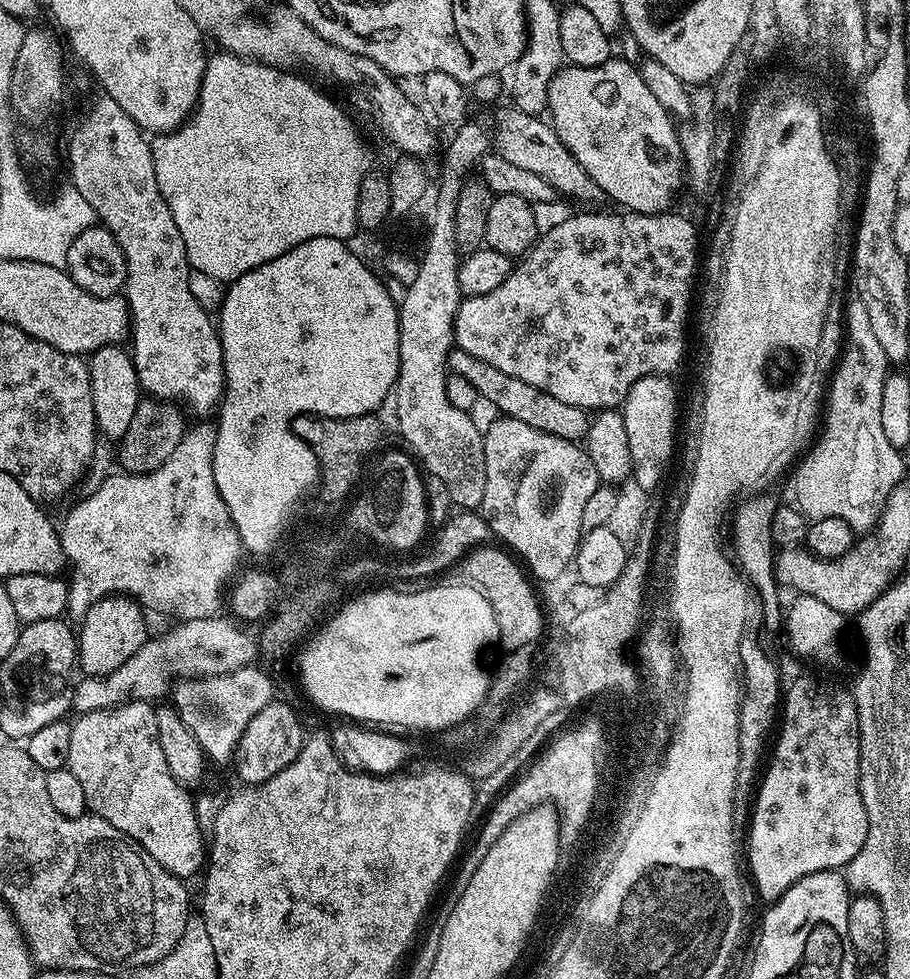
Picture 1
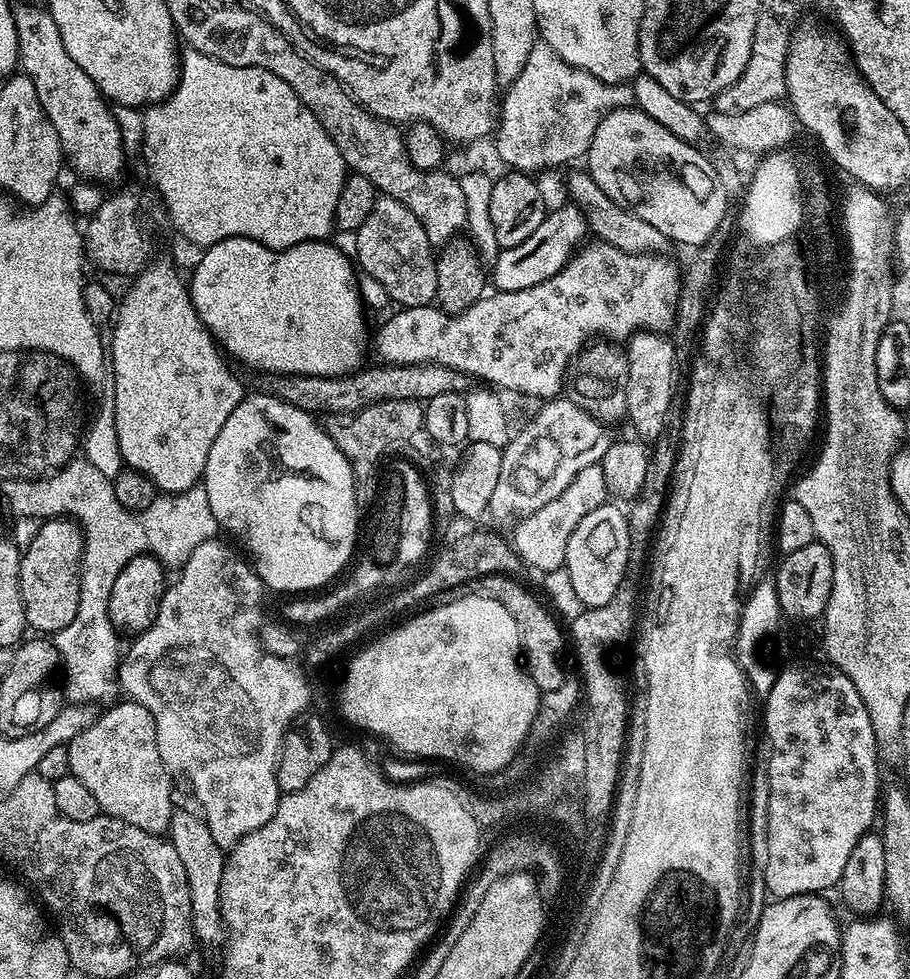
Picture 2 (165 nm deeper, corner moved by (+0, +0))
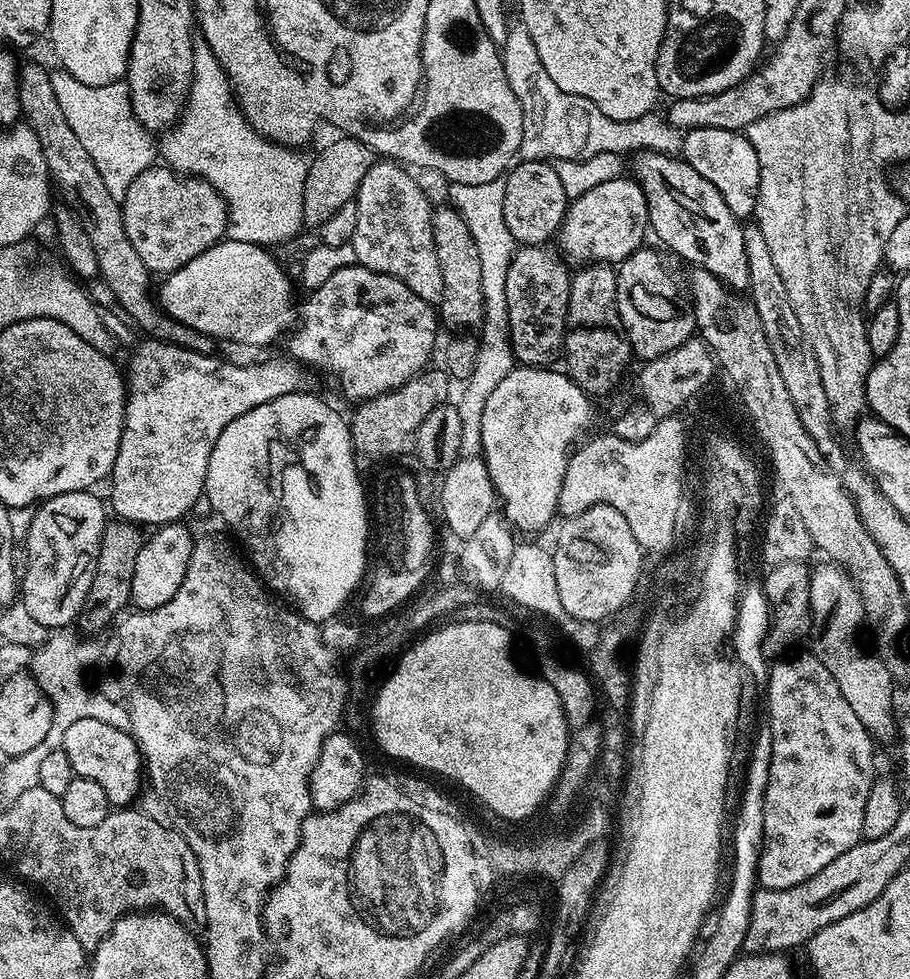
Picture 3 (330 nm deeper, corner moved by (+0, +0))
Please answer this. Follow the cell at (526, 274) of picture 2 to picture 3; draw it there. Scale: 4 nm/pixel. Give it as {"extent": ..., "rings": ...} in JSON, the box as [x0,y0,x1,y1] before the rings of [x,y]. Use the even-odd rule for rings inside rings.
{"extent":[558,174,650,266],"rings":[[[621,174],[610,182],[602,182],[602,186],[586,190],[586,194],[569,203],[558,233],[559,251],[565,261],[573,260],[576,266],[593,262],[618,266],[645,243],[644,231],[647,233],[650,228],[648,199],[640,184],[626,176]]]}

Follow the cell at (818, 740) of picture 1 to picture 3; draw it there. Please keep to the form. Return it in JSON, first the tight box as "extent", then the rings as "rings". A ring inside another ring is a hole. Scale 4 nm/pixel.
{"extent":[757,654,877,890],"rings":[[[814,654],[796,656],[781,664],[771,665],[768,680],[767,727],[773,732],[773,756],[770,758],[769,784],[765,790],[765,826],[763,848],[757,862],[759,887],[786,890],[806,882],[850,846],[860,843],[864,827],[862,818],[866,798],[870,798],[872,781],[877,775],[876,756],[872,753],[872,735],[842,698],[834,674]]]}

